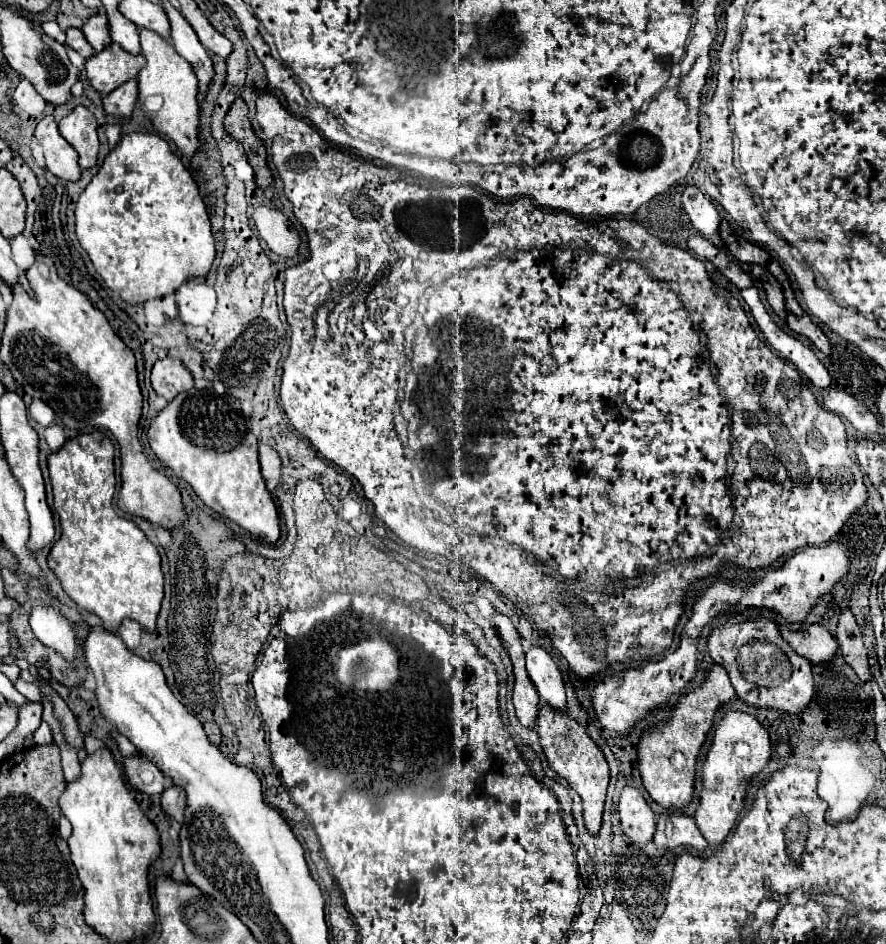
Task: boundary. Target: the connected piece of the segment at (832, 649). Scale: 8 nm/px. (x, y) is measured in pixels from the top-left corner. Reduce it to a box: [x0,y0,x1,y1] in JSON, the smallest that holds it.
[781,624,837,666]

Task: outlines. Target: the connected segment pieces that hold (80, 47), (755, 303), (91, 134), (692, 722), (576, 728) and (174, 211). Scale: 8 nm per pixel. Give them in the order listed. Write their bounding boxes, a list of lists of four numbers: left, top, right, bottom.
[[67,28,93,60],[741,286,831,388],[59,106,99,170],[637,666,737,808],[537,706,609,834],[75,132,215,304]]

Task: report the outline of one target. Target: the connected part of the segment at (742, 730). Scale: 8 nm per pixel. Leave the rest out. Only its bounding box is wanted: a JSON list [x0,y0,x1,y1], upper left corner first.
[695,712,771,844]

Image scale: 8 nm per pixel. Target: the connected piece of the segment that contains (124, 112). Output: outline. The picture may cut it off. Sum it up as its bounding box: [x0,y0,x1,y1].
[103,80,137,118]

